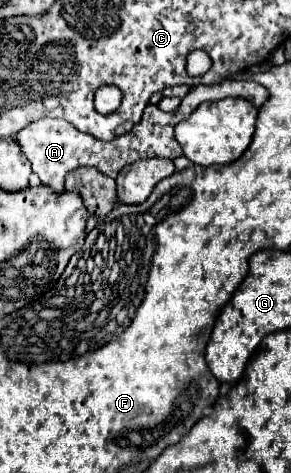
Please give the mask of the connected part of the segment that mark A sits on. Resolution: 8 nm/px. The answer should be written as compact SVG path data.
M222 82L222 84L214 84L214 86L194 86L186 98L182 100L182 104L178 106L178 110L174 112L162 112L158 106L146 106L146 112L142 116L142 120L130 130L126 132L126 136L118 136L118 140L112 142L100 142L90 134L78 132L70 122L66 120L54 120L54 118L42 118L32 122L30 126L26 126L22 132L18 132L18 144L24 150L26 158L32 164L32 172L36 172L42 180L42 184L54 188L56 192L64 190L64 176L66 172L72 172L74 168L80 166L94 166L100 172L104 172L110 178L116 178L120 168L124 168L126 164L132 164L136 160L142 158L168 158L174 160L178 156L182 156L182 148L174 138L174 126L182 120L186 120L202 102L206 100L222 100L228 96L236 96L236 98L244 98L248 102L252 102L256 108L260 108L266 100L268 100L268 90L258 84L258 82Z

